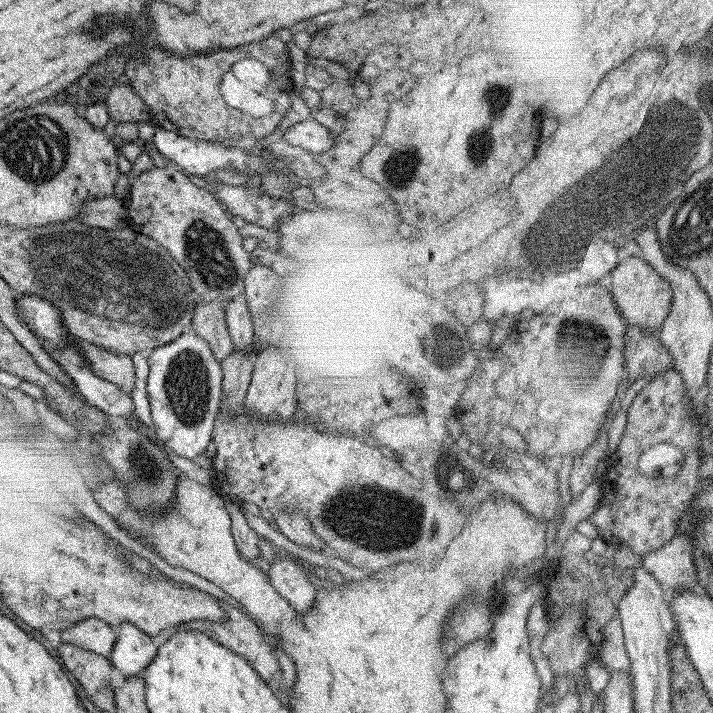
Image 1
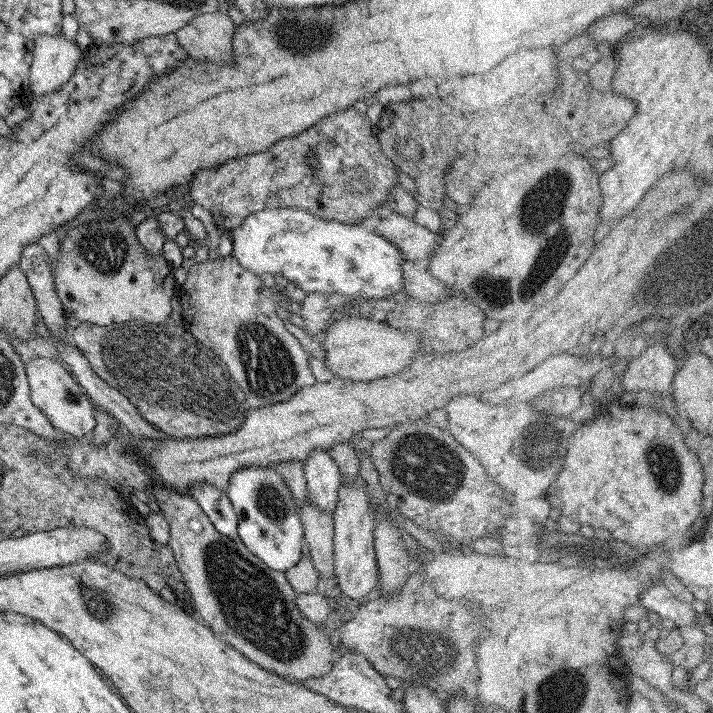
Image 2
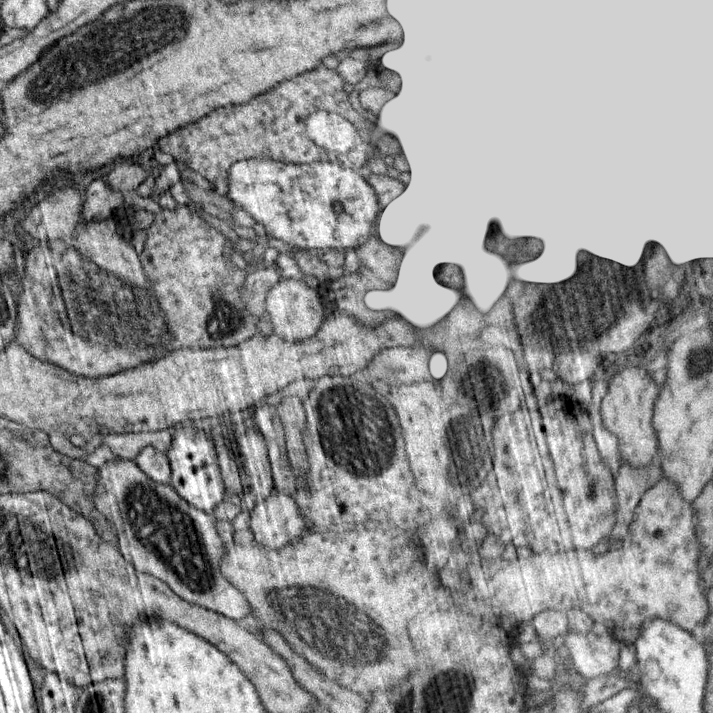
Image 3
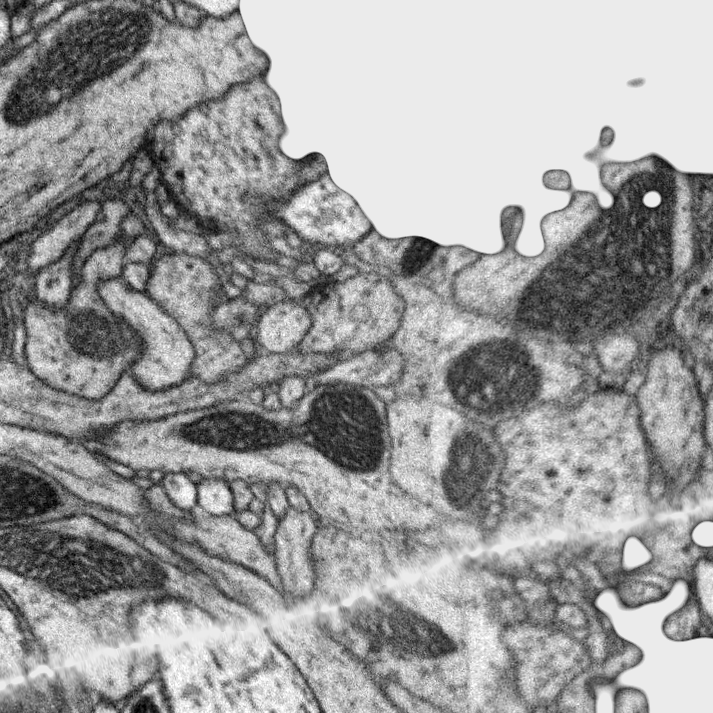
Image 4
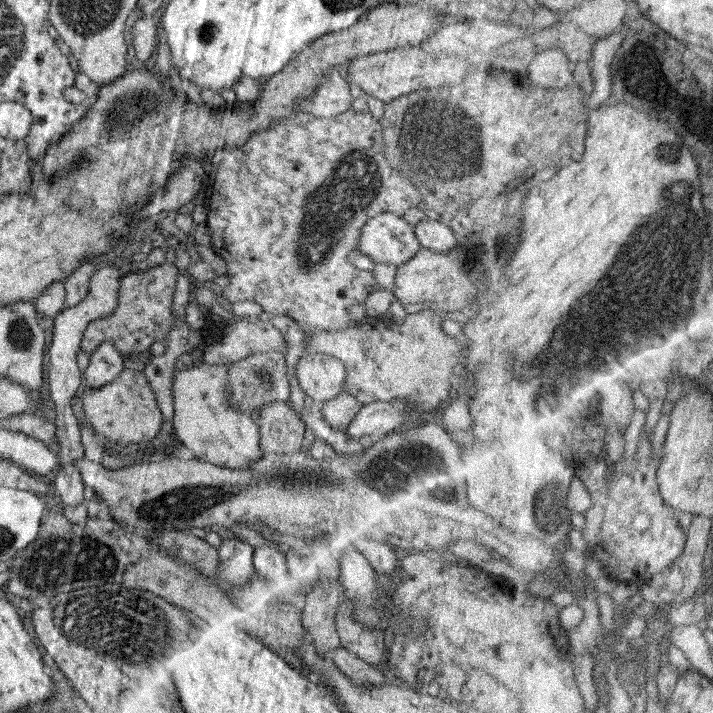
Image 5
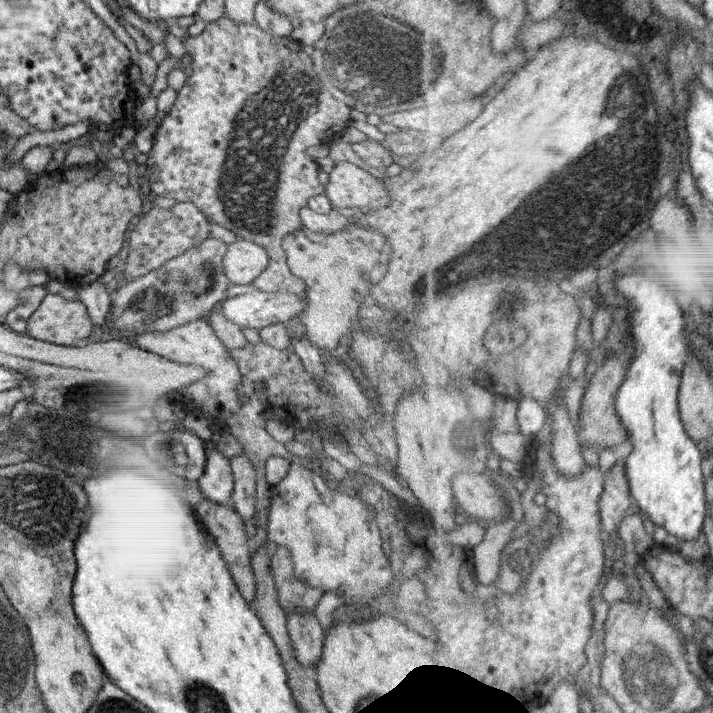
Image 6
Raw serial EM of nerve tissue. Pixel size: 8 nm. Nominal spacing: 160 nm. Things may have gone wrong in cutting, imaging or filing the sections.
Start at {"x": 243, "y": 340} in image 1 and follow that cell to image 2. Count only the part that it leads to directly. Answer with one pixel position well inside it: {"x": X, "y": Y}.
{"x": 322, "y": 479}

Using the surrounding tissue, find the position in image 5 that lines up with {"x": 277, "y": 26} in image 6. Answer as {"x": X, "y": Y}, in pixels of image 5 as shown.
{"x": 333, "y": 111}

